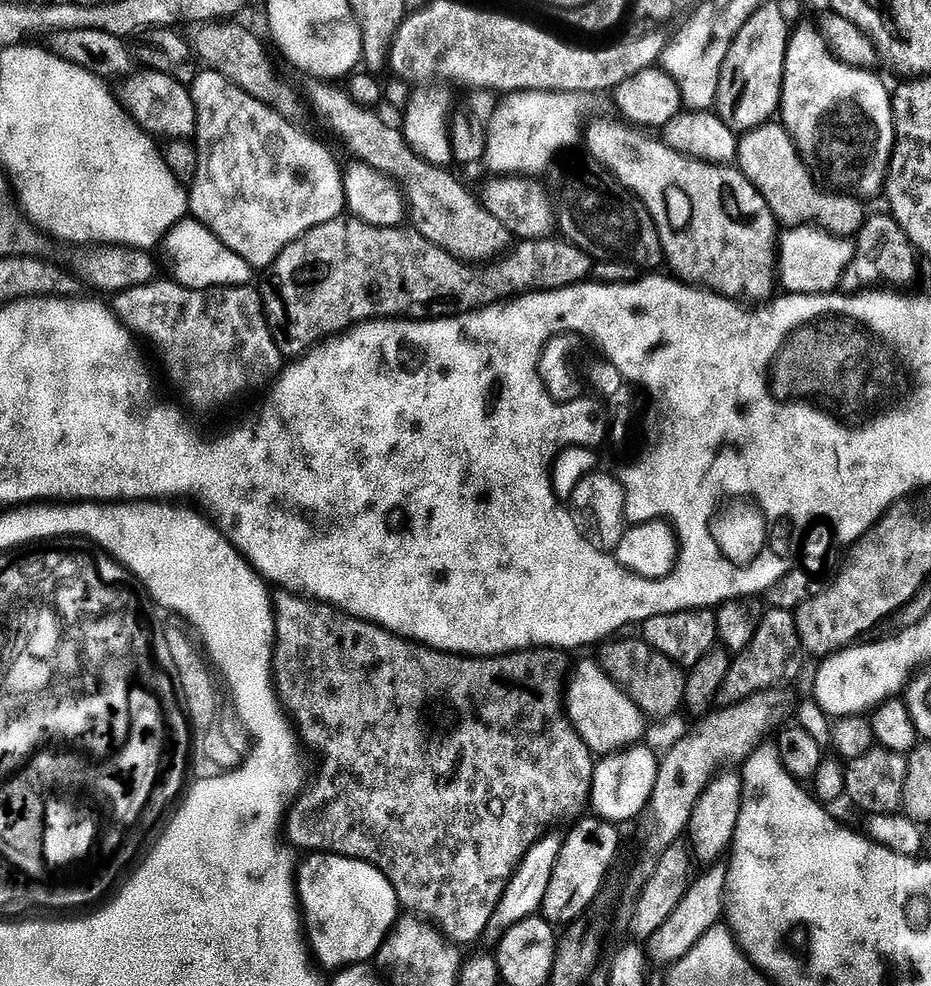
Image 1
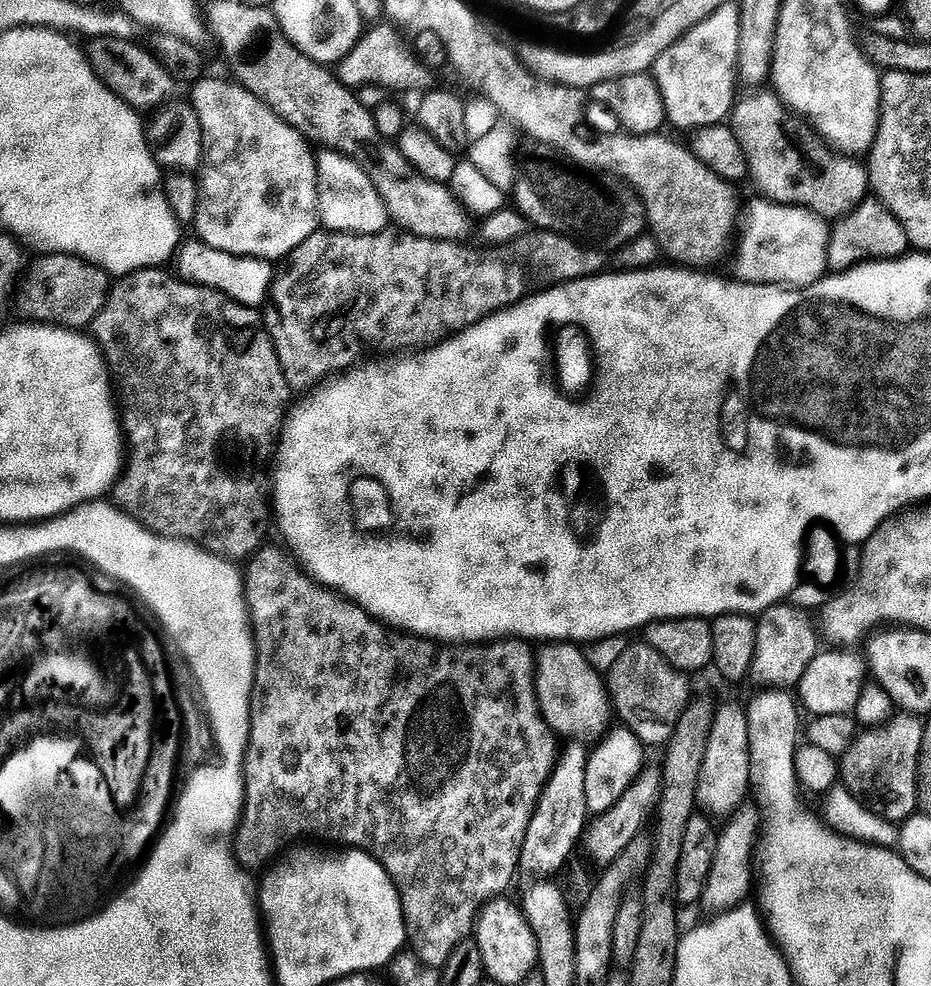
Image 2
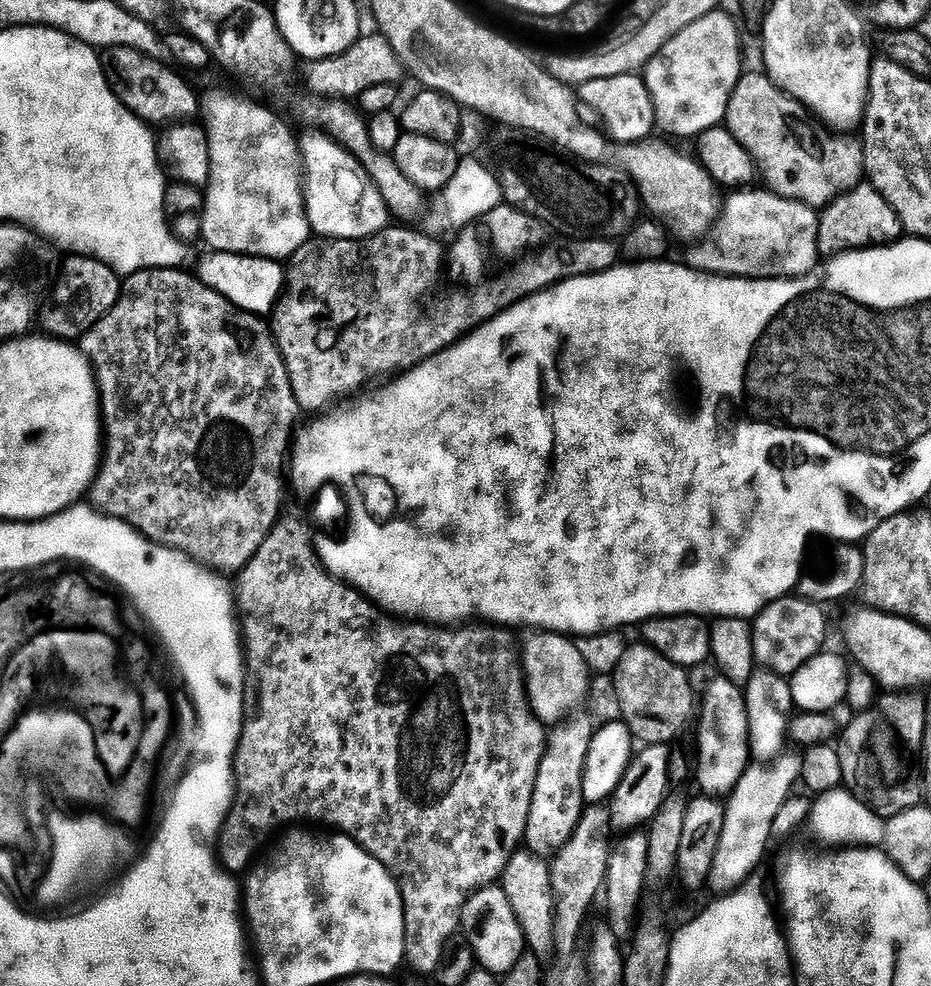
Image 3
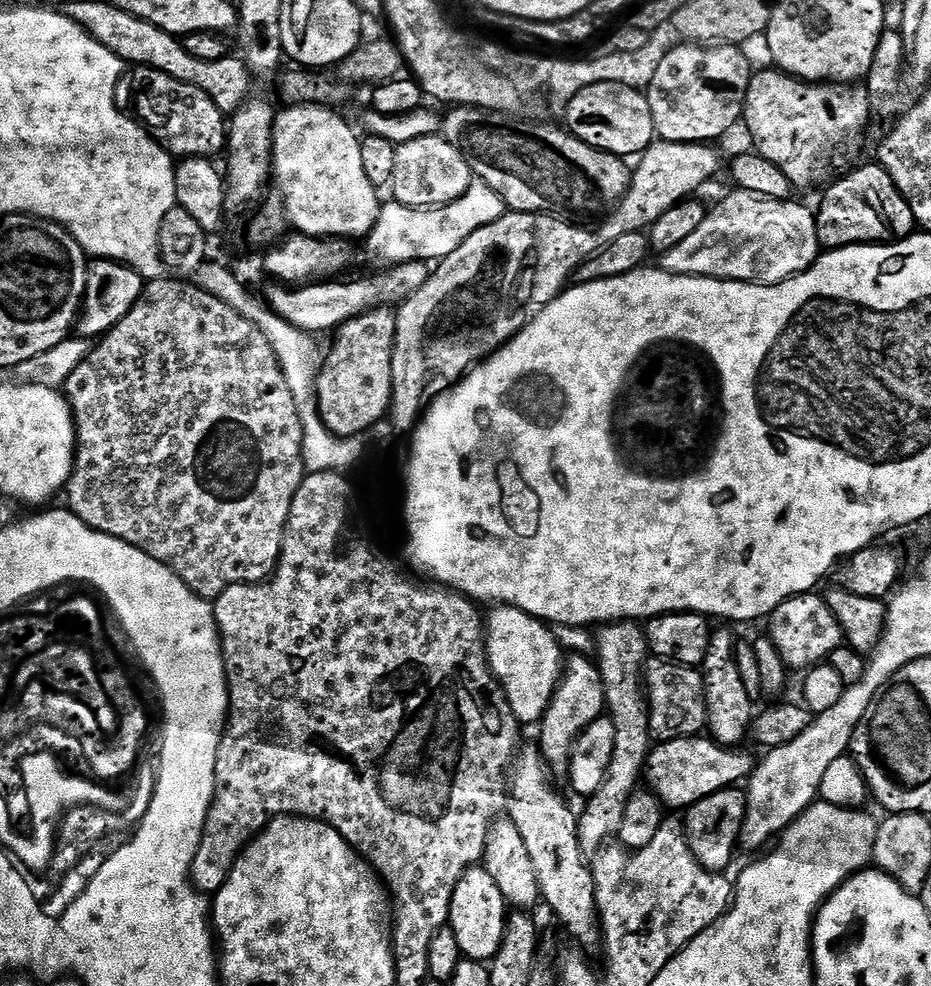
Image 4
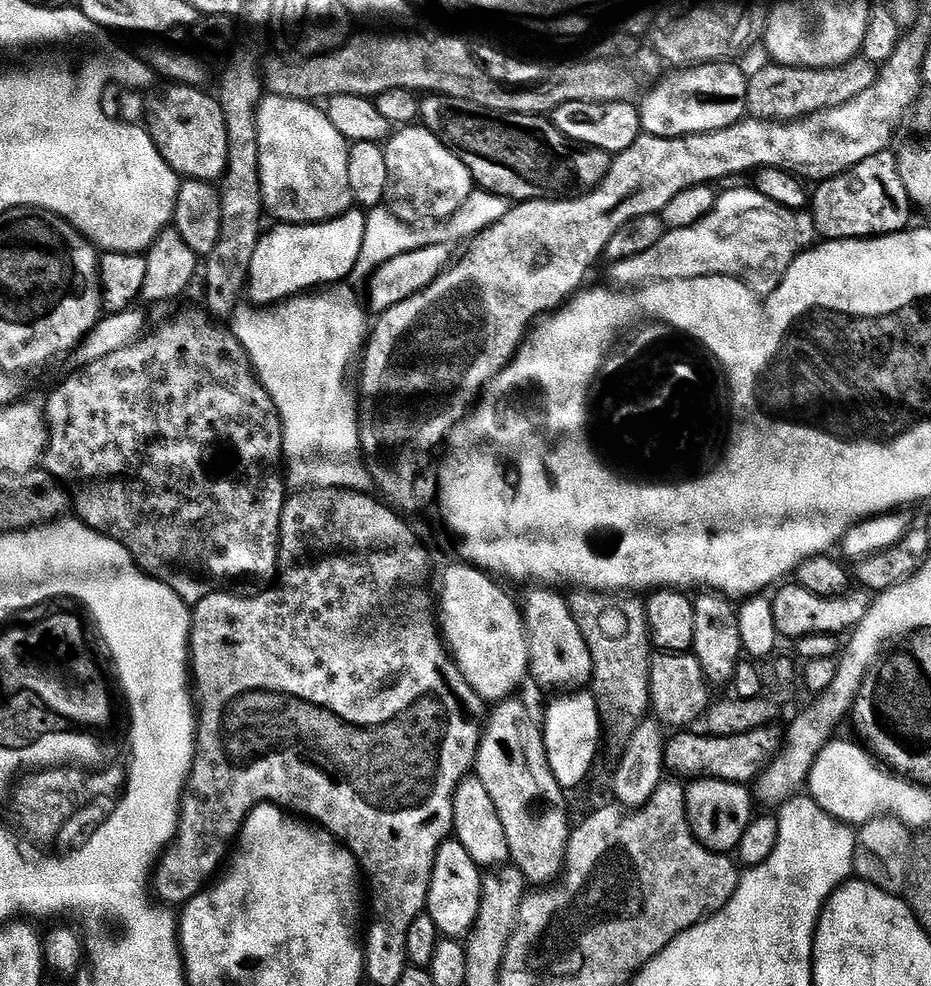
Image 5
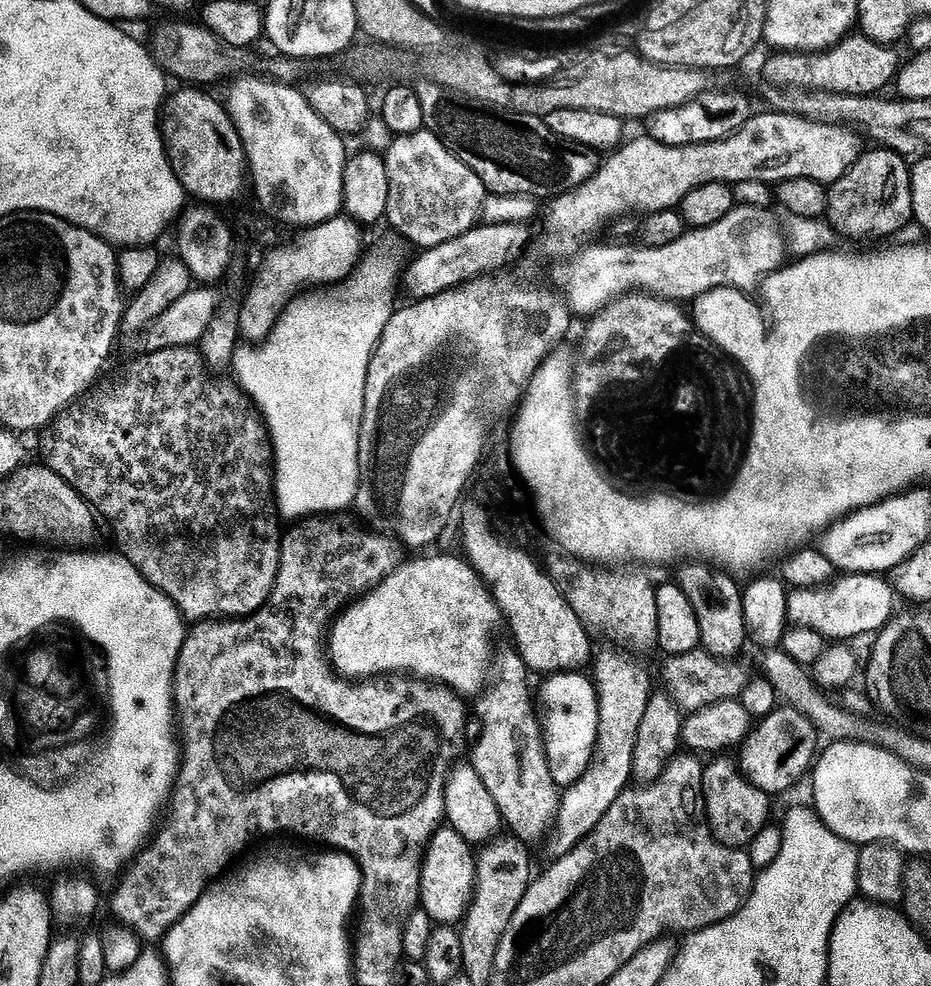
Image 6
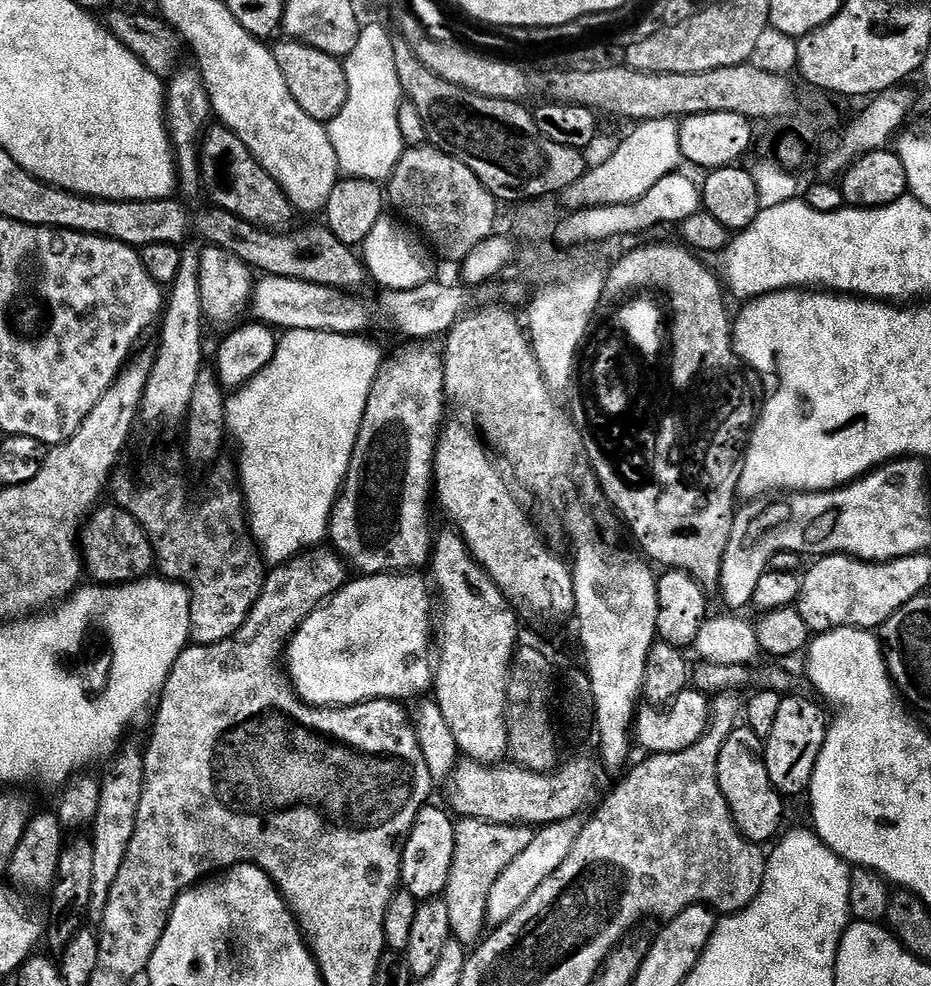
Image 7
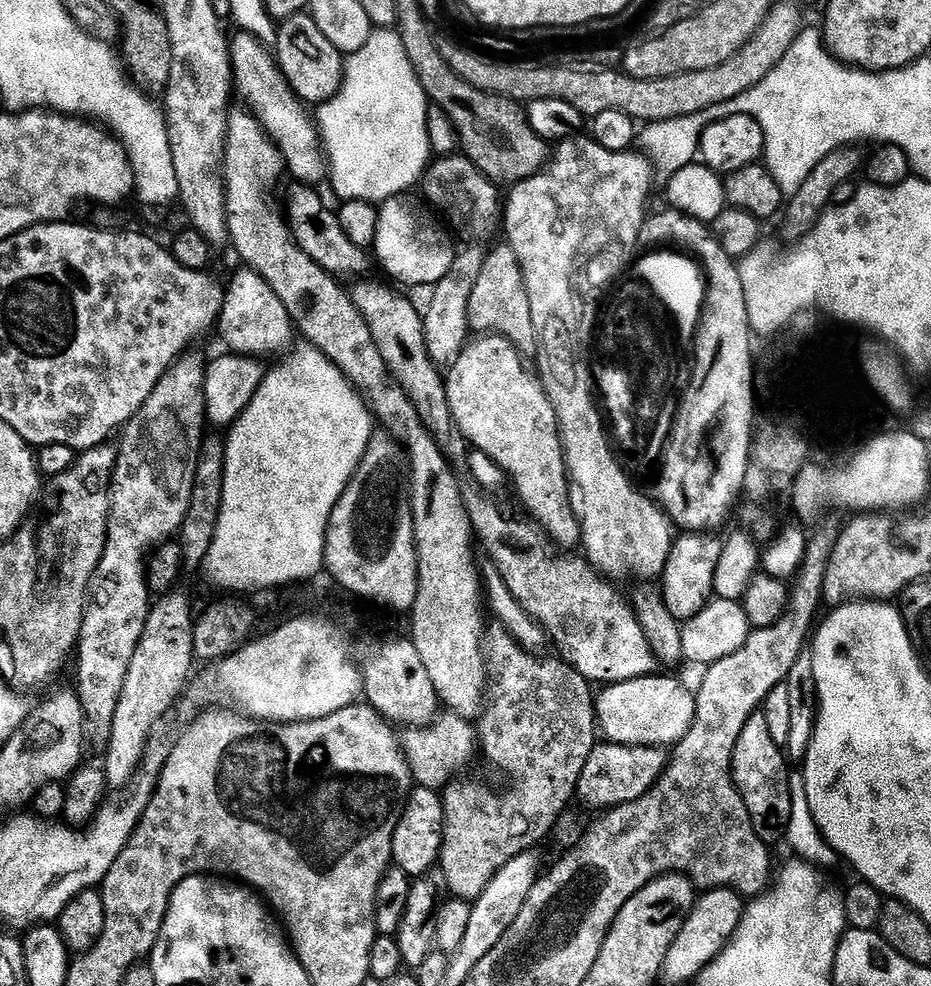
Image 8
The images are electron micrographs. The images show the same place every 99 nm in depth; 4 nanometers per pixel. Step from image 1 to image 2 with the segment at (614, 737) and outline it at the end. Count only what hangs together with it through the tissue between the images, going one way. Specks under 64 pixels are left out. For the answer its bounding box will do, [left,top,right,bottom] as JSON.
[536,642,614,741]

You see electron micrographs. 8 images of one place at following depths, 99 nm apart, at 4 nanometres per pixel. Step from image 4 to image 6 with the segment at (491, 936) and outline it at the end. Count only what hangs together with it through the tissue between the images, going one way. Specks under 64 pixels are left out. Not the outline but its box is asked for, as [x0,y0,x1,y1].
[419,826,476,925]

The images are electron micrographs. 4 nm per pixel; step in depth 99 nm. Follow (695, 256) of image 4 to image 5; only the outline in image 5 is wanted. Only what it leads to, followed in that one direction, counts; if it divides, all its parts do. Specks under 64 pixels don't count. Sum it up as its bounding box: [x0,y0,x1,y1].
[612,188,814,290]

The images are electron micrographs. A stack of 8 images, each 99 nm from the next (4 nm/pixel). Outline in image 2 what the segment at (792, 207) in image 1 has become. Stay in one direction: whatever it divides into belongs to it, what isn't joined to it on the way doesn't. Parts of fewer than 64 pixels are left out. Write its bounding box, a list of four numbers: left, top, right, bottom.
[730,95,870,222]

